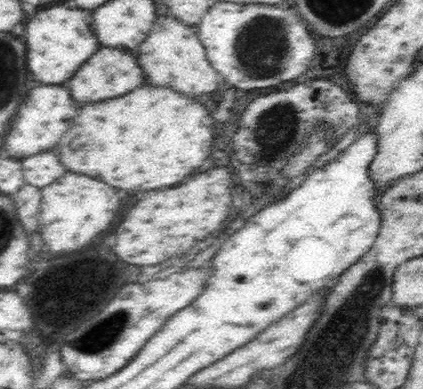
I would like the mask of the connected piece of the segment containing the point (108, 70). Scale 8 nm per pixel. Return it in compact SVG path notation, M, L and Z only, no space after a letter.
M101 48L69 80L69 90L77 104L87 104L87 102L101 102L107 98L123 96L141 86L143 80L143 69L139 66L135 56L131 56L129 52L119 50L119 48Z

